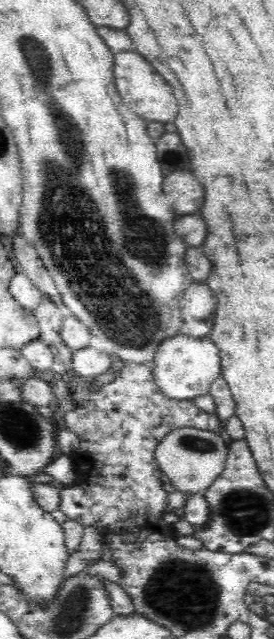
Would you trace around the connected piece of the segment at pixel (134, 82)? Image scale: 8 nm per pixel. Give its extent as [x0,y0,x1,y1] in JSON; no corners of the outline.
[114,50,179,122]

